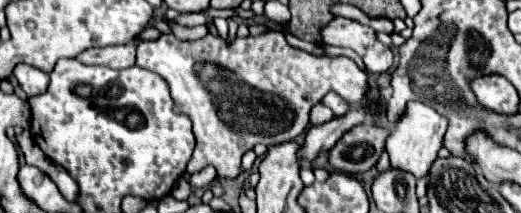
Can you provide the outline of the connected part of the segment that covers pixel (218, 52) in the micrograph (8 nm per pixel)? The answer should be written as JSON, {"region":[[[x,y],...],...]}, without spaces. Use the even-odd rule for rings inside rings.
{"region":[[[268,32],[268,34],[262,34],[262,36],[248,36],[248,38],[236,38],[232,44],[224,42],[222,38],[214,36],[214,34],[208,34],[200,40],[180,40],[176,38],[174,34],[162,34],[158,40],[154,42],[140,42],[138,44],[138,54],[136,54],[136,64],[146,68],[146,70],[152,70],[156,74],[160,74],[162,78],[168,80],[168,86],[170,86],[170,92],[176,100],[178,106],[182,106],[182,110],[190,116],[192,124],[194,124],[194,136],[196,136],[196,150],[194,150],[194,156],[192,160],[188,162],[188,172],[190,174],[196,174],[200,172],[202,168],[206,168],[208,164],[212,164],[216,170],[218,170],[218,176],[224,176],[224,178],[236,178],[240,174],[240,158],[246,150],[252,150],[258,142],[264,142],[264,144],[280,144],[280,142],[286,142],[286,140],[294,140],[296,136],[300,136],[304,132],[304,128],[308,126],[308,114],[310,114],[310,108],[312,104],[318,104],[330,90],[336,90],[348,104],[352,102],[362,102],[366,90],[368,90],[368,76],[366,72],[362,72],[354,60],[350,58],[330,58],[326,54],[322,56],[314,56],[314,54],[308,54],[304,50],[298,50],[298,48],[292,48],[284,34],[282,32]],[[262,52],[276,52],[276,62],[270,62],[270,58],[266,58],[268,54],[262,54]]]}

